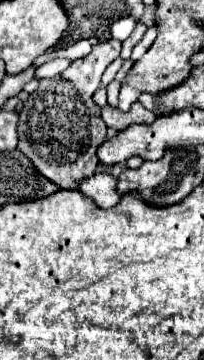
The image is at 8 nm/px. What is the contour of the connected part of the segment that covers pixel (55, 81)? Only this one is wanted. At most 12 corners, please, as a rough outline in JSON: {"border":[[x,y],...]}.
{"border":[[99,42],[41,78],[19,112],[17,148],[79,190],[107,126],[93,92],[119,56]]}

